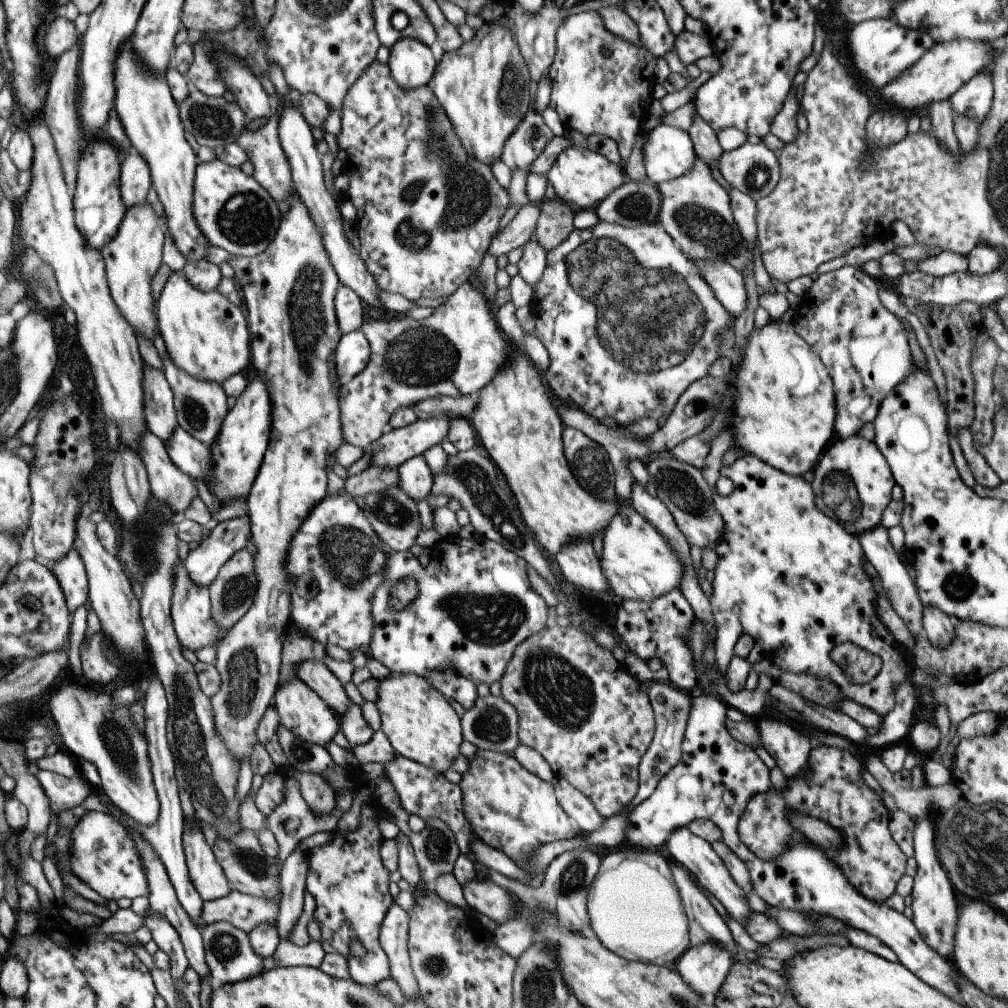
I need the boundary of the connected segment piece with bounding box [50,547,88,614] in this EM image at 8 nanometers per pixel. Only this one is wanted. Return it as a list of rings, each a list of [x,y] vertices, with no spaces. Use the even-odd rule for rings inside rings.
[[[71,547],[62,559],[56,560],[50,571],[61,587],[67,610],[72,614],[75,608],[84,604],[88,595],[86,572],[76,548]]]

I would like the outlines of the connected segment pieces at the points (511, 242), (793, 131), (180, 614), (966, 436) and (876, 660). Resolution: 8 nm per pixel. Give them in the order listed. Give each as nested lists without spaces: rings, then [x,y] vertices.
[[[527,203],[523,205],[511,221],[491,237],[486,253],[497,258],[507,254],[513,248],[519,248],[533,235],[538,214],[538,204]]]
[[[799,89],[788,90],[788,95],[784,98],[779,112],[771,119],[770,133],[777,136],[784,144],[792,143],[800,133],[795,125],[799,107]]]
[[[179,562],[179,566],[175,567],[172,573],[173,588],[171,589],[170,598],[170,617],[178,643],[191,652],[202,646],[215,648],[220,631],[218,630],[218,625],[210,615],[208,587],[193,582],[189,578],[188,572],[184,569],[182,562]]]
[[[961,428],[957,432],[957,442],[974,478],[974,482],[988,489],[1001,484],[998,476],[991,470],[983,456],[976,451],[968,428]]]
[[[845,641],[834,645],[828,657],[842,670],[846,680],[854,685],[869,682],[880,669],[880,658]]]

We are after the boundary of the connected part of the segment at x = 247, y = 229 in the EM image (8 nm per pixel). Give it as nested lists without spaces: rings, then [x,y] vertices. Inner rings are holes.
[[[213,158],[197,163],[192,184],[192,216],[209,245],[224,248],[229,255],[255,256],[271,242],[280,219],[280,204],[252,176]]]

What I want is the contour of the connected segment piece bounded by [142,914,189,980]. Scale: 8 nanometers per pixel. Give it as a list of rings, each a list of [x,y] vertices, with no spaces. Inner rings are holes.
[[[143,915],[143,926],[150,932],[150,937],[169,957],[169,974],[172,980],[181,980],[184,975],[188,962],[180,941],[178,932],[165,917]]]

